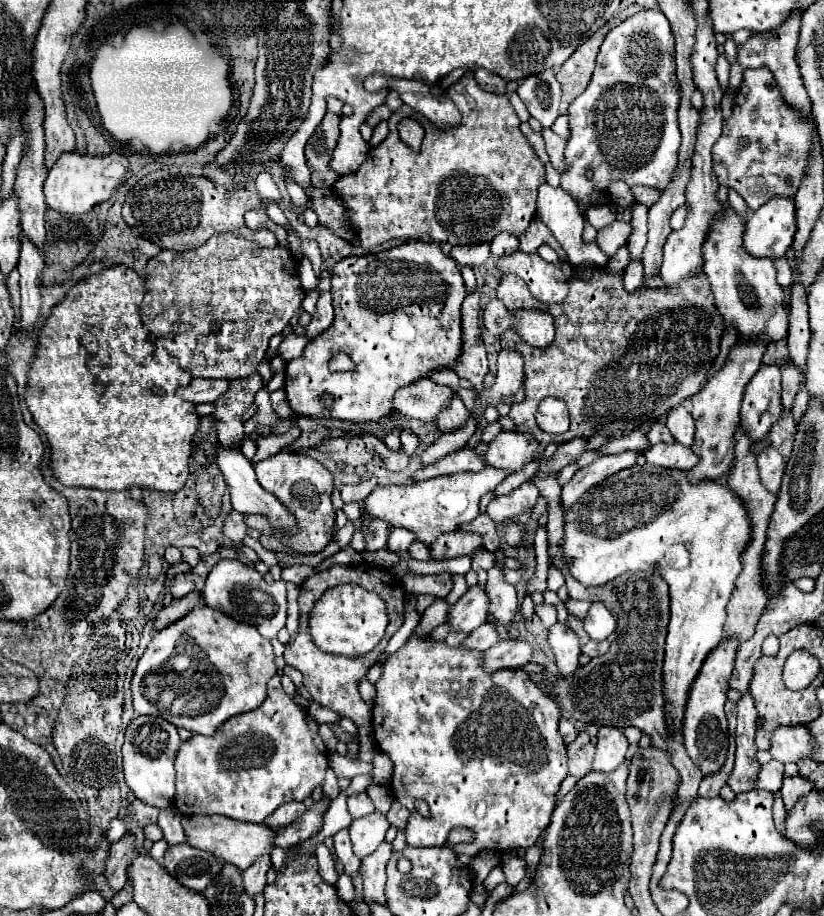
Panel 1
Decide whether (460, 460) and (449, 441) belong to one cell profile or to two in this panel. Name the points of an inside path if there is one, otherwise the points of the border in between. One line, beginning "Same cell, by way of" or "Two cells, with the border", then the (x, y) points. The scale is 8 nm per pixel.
Two cells, with the border (423, 465), (434, 464), (434, 462), (443, 458), (446, 454), (466, 447)

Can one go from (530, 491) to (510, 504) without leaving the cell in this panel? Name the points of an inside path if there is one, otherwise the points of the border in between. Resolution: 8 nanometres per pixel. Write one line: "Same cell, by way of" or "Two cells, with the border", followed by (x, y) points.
Same cell, by way of (520, 496)

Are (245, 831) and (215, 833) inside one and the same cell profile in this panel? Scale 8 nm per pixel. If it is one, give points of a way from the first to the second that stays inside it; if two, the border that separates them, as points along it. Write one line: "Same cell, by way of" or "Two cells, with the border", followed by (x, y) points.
Same cell, by way of (230, 829)

